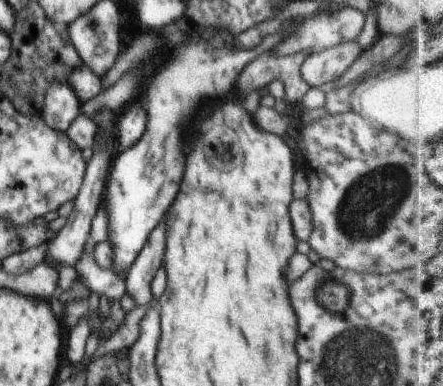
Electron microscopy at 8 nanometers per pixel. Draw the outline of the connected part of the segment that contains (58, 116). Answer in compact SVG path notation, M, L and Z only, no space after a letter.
M52 82L44 95L40 116L55 131L66 132L81 112L81 103L66 84Z

